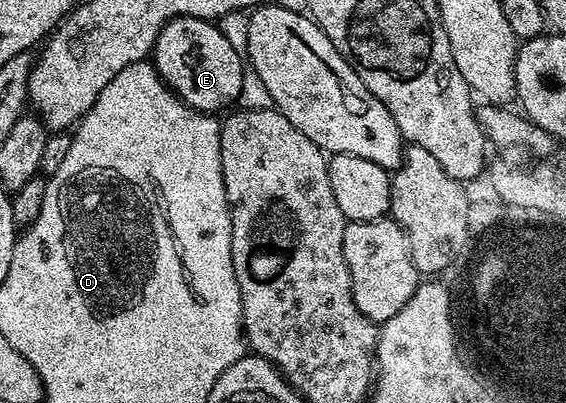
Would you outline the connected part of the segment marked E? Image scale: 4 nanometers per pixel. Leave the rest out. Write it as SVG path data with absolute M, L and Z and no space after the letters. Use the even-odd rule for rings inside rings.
M175 16L164 24L164 29L158 34L156 44L153 46L150 56L156 65L156 72L164 79L165 84L191 108L197 112L209 114L219 113L219 108L227 109L228 103L239 101L240 91L243 89L243 78L246 64L241 60L192 60L194 48L198 48L200 40L206 40L206 36L216 36L214 30L210 30L213 21L199 20L193 16Z

